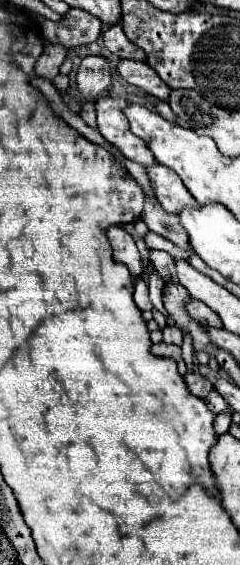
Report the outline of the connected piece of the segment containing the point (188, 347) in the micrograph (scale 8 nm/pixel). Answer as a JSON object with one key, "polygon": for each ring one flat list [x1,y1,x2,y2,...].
{"polygon":[[182,331,183,333,183,342,181,345,181,350,182,350,182,358,184,362,186,363,188,371,192,371,192,367,194,366,194,352,193,352,193,347,192,347,192,340,190,336]]}

